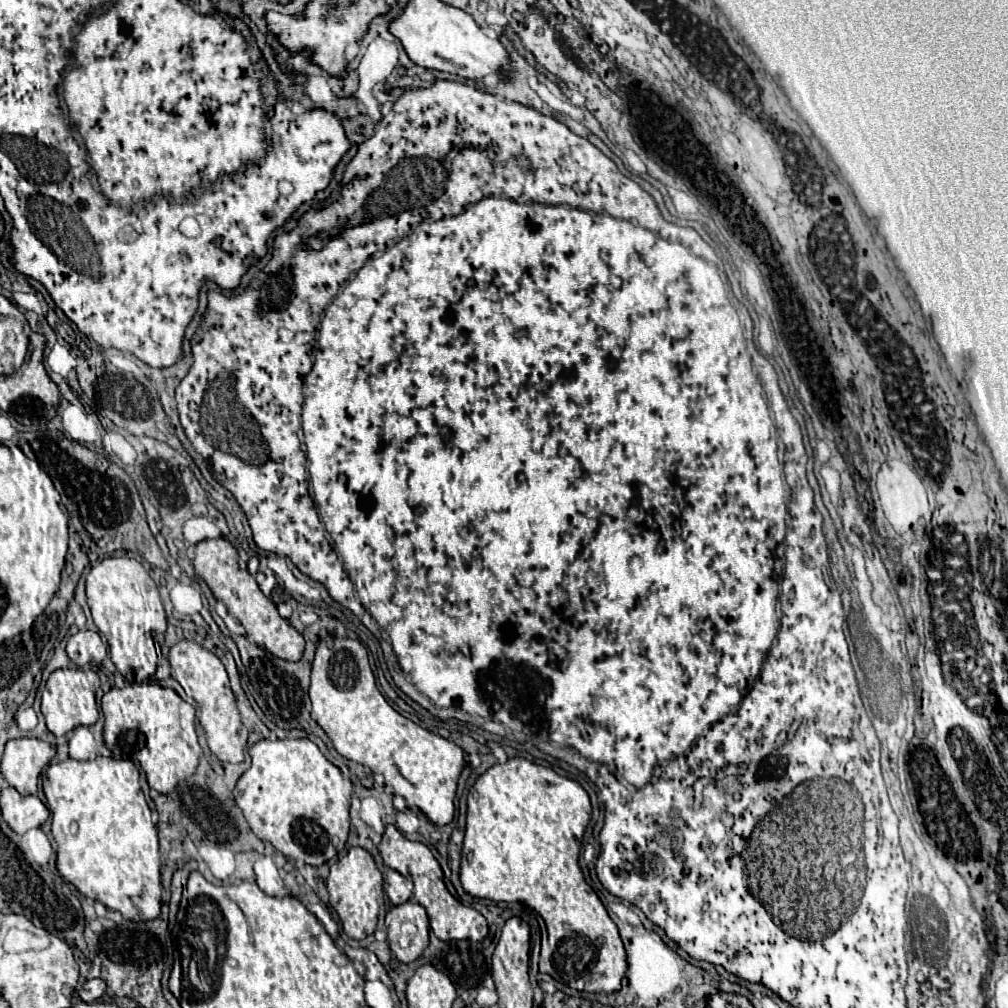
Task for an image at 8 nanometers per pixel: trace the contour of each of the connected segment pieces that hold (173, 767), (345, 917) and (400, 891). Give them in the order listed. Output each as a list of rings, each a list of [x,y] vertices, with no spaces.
[[[149,682],[128,683],[125,688],[111,688],[101,700],[101,710],[105,714],[103,736],[107,748],[115,758],[137,762],[153,790],[167,794],[181,780],[195,774],[201,756],[193,726],[195,710],[175,690]]]
[[[355,846],[335,864],[331,864],[331,872],[327,878],[327,892],[329,892],[329,904],[339,914],[347,936],[361,940],[375,932],[380,908],[384,903],[383,875],[367,850]]]
[[[389,870],[386,873],[386,878],[384,875],[384,880],[385,893],[391,904],[403,904],[403,902],[407,902],[411,898],[411,894],[413,894],[413,882],[409,878],[401,876],[395,870]]]

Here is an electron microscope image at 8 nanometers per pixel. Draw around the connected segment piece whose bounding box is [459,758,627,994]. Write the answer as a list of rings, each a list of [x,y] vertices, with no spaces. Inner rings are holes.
[[[511,758],[505,764],[495,764],[493,768],[489,768],[471,788],[469,800],[467,800],[467,828],[465,828],[465,842],[463,842],[463,852],[461,852],[461,884],[465,888],[467,894],[475,896],[475,898],[487,898],[487,900],[495,900],[495,902],[523,902],[529,908],[537,910],[545,925],[540,925],[541,932],[541,952],[540,960],[551,960],[551,972],[549,976],[553,976],[557,982],[563,982],[567,986],[571,986],[573,990],[579,992],[617,992],[621,990],[621,980],[627,972],[627,954],[619,936],[619,930],[615,926],[615,922],[609,918],[603,902],[599,900],[599,896],[593,892],[593,888],[585,882],[583,872],[579,868],[579,850],[581,850],[581,838],[585,834],[585,828],[591,820],[591,802],[589,802],[589,794],[575,782],[569,778],[559,776],[557,772],[553,772],[551,768],[527,762],[525,758]]]

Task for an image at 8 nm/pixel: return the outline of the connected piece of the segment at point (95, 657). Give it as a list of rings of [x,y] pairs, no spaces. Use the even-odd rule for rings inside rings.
[[[80,631],[72,635],[66,652],[70,660],[79,668],[84,664],[98,665],[108,656],[108,647],[96,631]]]

